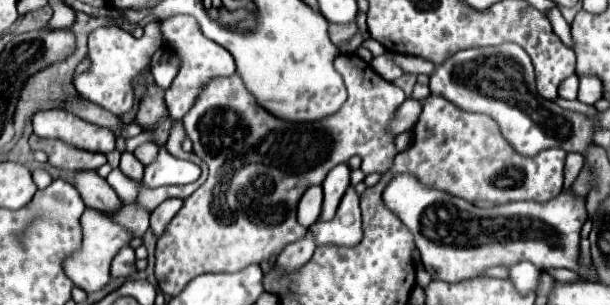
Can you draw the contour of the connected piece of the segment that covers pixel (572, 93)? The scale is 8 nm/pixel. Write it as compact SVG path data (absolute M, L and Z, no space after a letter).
M570 75L568 79L564 79L558 87L558 95L564 99L576 99L578 95L578 75Z

